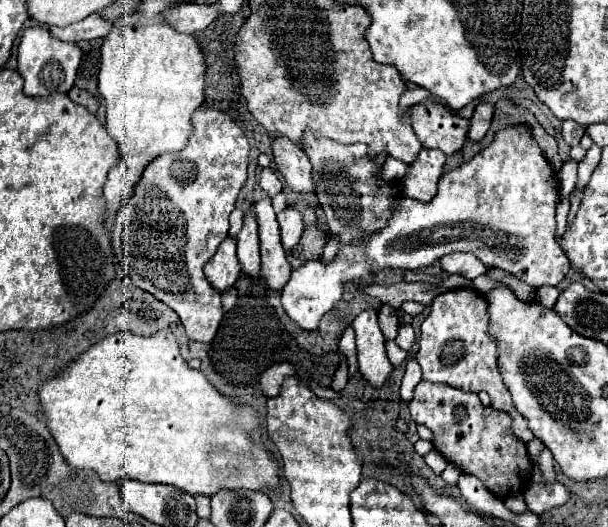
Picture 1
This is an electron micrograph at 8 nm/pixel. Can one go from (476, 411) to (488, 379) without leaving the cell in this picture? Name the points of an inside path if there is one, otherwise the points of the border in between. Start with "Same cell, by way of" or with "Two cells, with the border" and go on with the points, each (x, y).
Two cells, with the border (422, 380), (452, 385), (453, 387), (456, 387), (458, 390), (477, 394)

